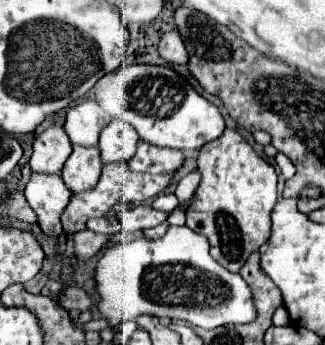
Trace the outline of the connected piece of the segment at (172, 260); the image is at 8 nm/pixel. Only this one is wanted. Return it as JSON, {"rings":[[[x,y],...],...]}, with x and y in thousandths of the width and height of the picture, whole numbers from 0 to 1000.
{"rings":[[[575,652],[520,658],[483,699],[422,687],[348,710],[305,751],[292,809],[311,855],[298,890],[348,948],[409,930],[434,907],[557,925],[625,954],[766,936],[791,913],[772,838],[742,797],[686,780],[643,739],[637,693],[588,670]]]}

